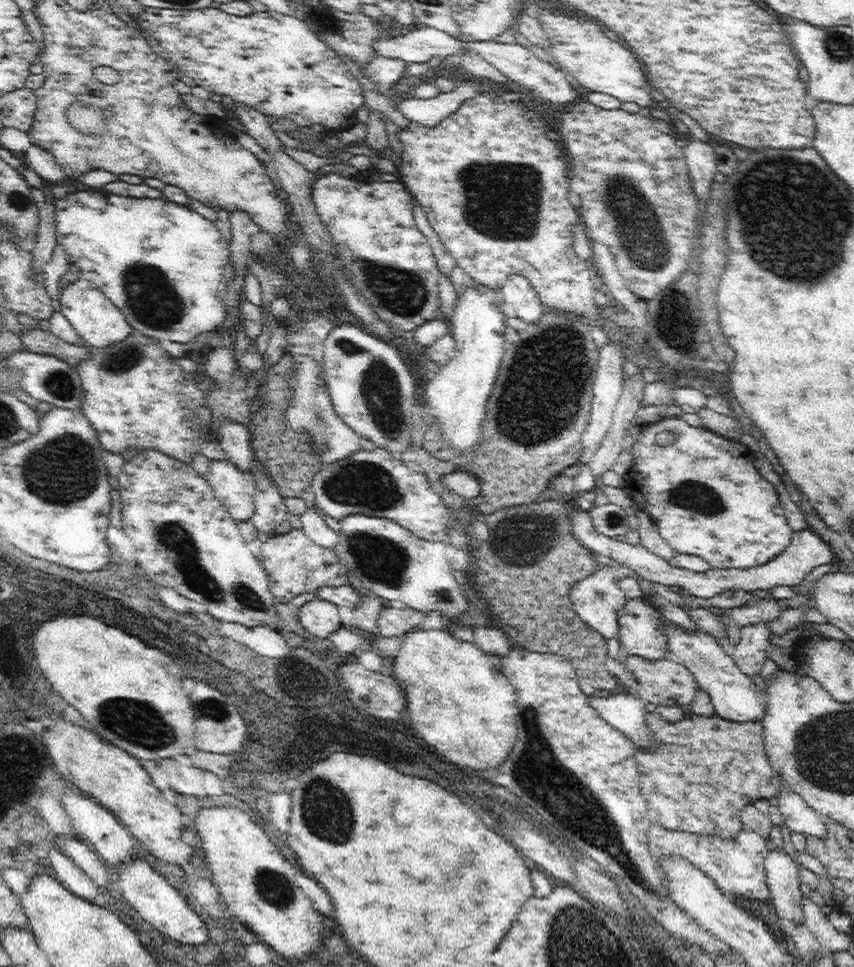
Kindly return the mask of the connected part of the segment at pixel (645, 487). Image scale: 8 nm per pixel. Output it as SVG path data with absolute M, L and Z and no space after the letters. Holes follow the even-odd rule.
M664 417L655 423L649 423L639 426L638 436L634 438L634 444L630 451L633 456L633 466L626 476L627 485L624 490L631 498L634 506L646 511L652 520L656 523L660 534L666 539L666 542L680 554L695 554L707 560L713 568L729 569L729 568L750 568L758 564L764 564L772 558L776 558L791 541L793 528L788 524L784 509L780 506L780 501L774 488L770 485L756 469L754 464L754 452L736 440L723 438L722 432L715 432L706 427L692 427L686 421L679 418ZM662 432L676 432L678 436L672 444L662 444L660 442L660 434Z

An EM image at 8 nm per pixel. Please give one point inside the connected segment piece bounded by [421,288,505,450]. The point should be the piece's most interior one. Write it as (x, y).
(457, 395)

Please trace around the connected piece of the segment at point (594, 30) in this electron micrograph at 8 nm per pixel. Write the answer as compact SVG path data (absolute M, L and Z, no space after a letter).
M542 5L539 17L544 30L552 41L551 56L565 67L571 77L590 91L603 92L619 98L622 102L634 102L648 107L652 103L652 85L641 70L639 59L621 40L607 35L598 24L588 18L575 18L562 11L554 11Z

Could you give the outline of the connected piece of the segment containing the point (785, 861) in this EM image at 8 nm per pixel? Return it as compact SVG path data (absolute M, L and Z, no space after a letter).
M775 850L764 859L766 886L770 888L772 904L776 906L778 918L786 918L796 924L796 928L805 926L805 898L800 892L802 883L799 869L793 860L783 851Z

